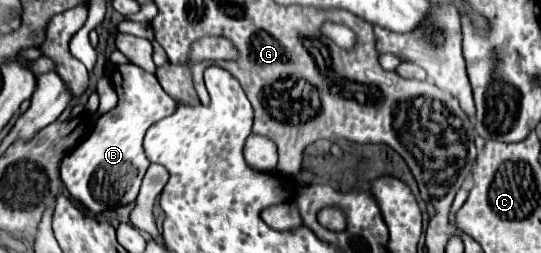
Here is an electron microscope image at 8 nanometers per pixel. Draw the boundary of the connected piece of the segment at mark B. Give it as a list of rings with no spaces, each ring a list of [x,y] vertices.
[[[132,63],[118,65],[114,69],[112,85],[118,93],[118,105],[96,121],[90,135],[72,153],[66,155],[60,167],[60,175],[68,193],[92,215],[128,205],[126,201],[130,199],[126,199],[126,191],[140,189],[142,177],[150,165],[142,147],[146,131],[176,111],[176,101],[166,95],[156,75]]]

